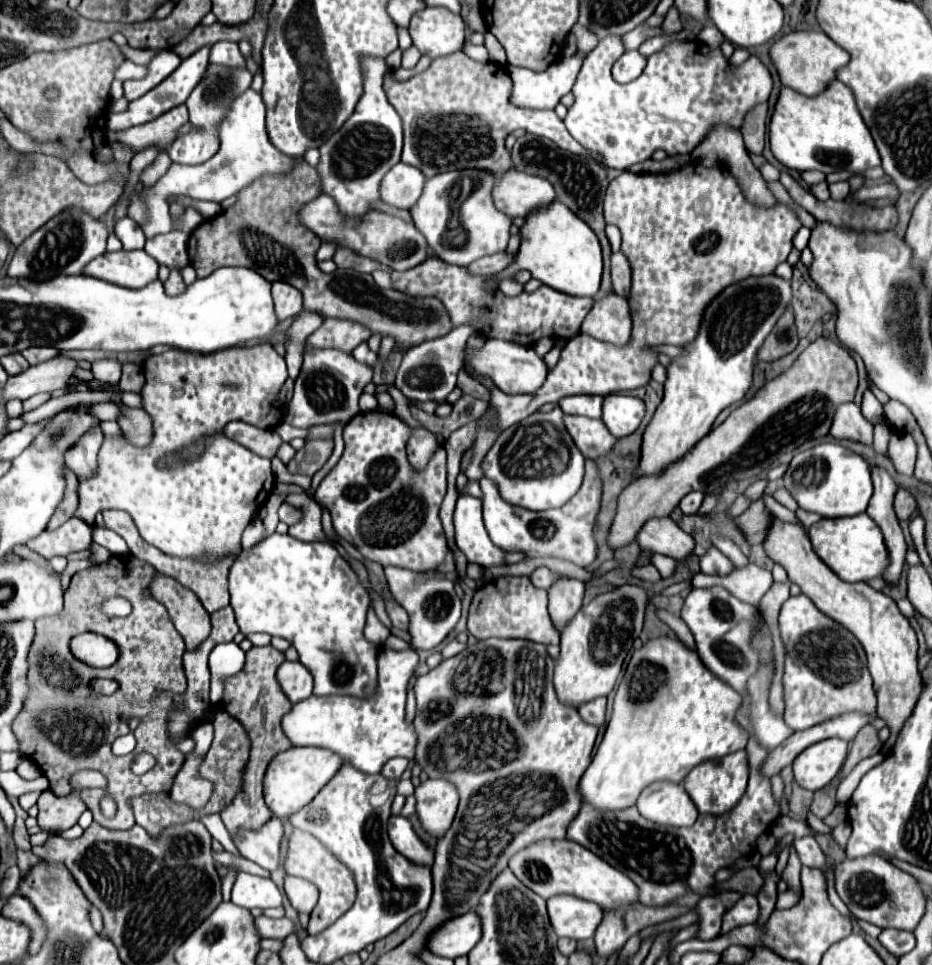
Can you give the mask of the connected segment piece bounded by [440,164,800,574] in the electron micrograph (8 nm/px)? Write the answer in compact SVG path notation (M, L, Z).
M686 164L684 168L672 174L630 174L622 172L614 178L606 190L604 198L604 220L606 224L618 226L622 232L622 254L628 258L632 268L632 286L630 286L630 316L632 316L632 334L630 342L624 346L614 346L610 342L596 340L590 334L578 334L568 340L564 346L556 368L548 372L546 382L534 392L524 396L510 396L494 388L488 378L476 376L490 392L490 408L494 414L486 412L476 422L470 422L456 430L446 442L444 448L448 452L448 494L440 508L440 520L448 538L452 552L458 556L458 572L462 574L462 564L468 564L467 558L456 550L454 546L454 526L452 526L452 512L458 500L456 490L456 476L460 472L460 458L462 454L474 444L476 430L480 426L492 426L498 430L506 430L516 422L522 422L530 414L534 414L546 402L558 402L564 396L572 394L598 394L608 396L612 392L636 390L650 382L652 368L658 364L658 352L654 350L660 344L674 344L674 346L688 346L700 330L700 322L704 316L706 306L728 286L750 278L750 276L768 276L776 270L780 262L786 262L792 250L792 238L800 228L798 216L784 204L774 208L756 208L744 200L744 194L728 170L722 168L704 168L698 164Z

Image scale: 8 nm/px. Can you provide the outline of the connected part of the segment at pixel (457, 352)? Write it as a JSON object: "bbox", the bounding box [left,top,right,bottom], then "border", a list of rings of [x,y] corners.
{"bbox":[394,324,476,402],"border":[[[464,324],[454,328],[444,338],[422,342],[408,352],[404,352],[404,360],[396,372],[394,386],[408,398],[408,400],[434,400],[444,402],[446,396],[456,388],[456,376],[462,366],[462,350],[466,346],[466,340],[476,332],[474,326]]]}

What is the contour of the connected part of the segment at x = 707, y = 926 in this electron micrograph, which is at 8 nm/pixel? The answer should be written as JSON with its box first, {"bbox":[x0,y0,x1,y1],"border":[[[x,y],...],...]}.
{"bbox":[694,892,742,938],"border":[[[720,892],[714,896],[704,896],[694,908],[700,914],[700,938],[716,938],[720,934],[720,924],[726,908],[734,906],[734,902],[742,894],[736,892]]]}

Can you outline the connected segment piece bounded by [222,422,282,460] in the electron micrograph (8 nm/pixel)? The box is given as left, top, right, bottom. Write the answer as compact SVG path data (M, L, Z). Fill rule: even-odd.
M228 422L226 428L222 430L222 434L242 446L246 446L248 450L264 456L264 458L274 458L282 438L278 436L278 432L274 430L262 430L262 428L254 428L250 424L244 422Z

